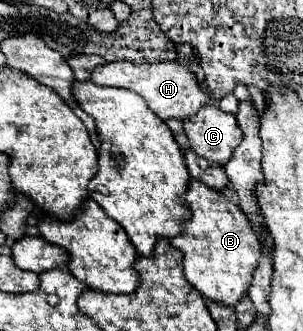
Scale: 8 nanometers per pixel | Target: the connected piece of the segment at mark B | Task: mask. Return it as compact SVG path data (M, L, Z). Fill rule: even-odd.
M189 179L185 201L191 209L191 219L183 221L181 235L169 239L173 247L183 251L183 275L205 299L237 305L251 285L261 255L259 239L241 207L231 203L223 193L209 189L209 185Z

